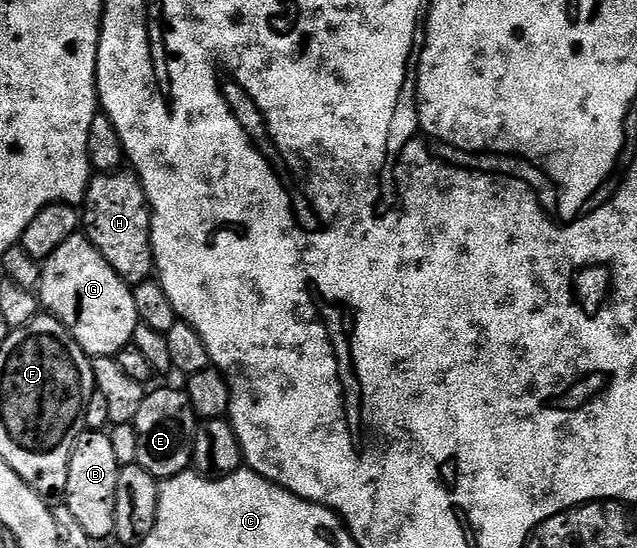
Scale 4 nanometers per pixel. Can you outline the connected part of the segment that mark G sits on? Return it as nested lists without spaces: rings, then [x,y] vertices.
[[[77,234],[66,242],[62,242],[62,246],[54,250],[52,257],[43,261],[42,269],[38,285],[38,299],[43,311],[55,320],[61,320],[64,323],[66,330],[74,338],[74,342],[78,342],[78,346],[88,357],[116,357],[123,348],[132,344],[132,336],[136,333],[137,324],[140,323],[138,310],[134,306],[132,288],[115,272],[110,262],[102,258],[100,251],[88,241],[87,236]]]

